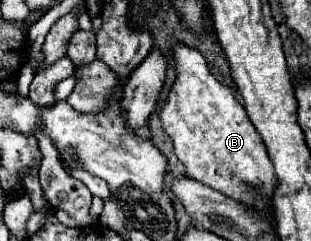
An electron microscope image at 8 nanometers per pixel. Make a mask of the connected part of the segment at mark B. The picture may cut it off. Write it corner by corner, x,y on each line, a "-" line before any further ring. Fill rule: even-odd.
175,42
175,44
173,44
173,48
171,48
171,58
173,58
173,64
175,64
175,82
173,82
173,86
171,86
171,90
169,90
169,96
167,96
167,100
165,100
165,104
163,104
163,108
161,108
161,112
159,112
159,120
161,120
161,126
163,126
165,134
173,140
175,154
177,154
177,158
185,164
187,176
191,176
191,178
195,178
195,180
199,180
199,182
203,182
203,184
211,186
213,190
219,190
221,194
225,194
225,196
229,196
229,198
233,198
233,200
237,200
237,202
243,202
243,204
253,204
253,206
261,208
263,200
271,200
271,196
273,196
273,188
275,188
275,184
277,184
277,178
275,178
275,172
273,172
271,160
269,160
269,156
267,156
265,144
261,142
261,136
257,134
255,126
249,122
249,116
247,116
245,108
243,108
243,106
241,106
241,102
233,96
233,92
231,92
227,86
223,86
223,84
221,84
221,82
219,82
219,80
217,80
217,78
209,72
207,62
205,62
205,58
203,58
203,54
201,54
199,50
189,48
189,46
185,46
183,42
-
253,186
257,186
257,188
261,190
261,198
263,198
263,200
261,200
261,198
255,198
255,196
251,194
251,188
253,188

